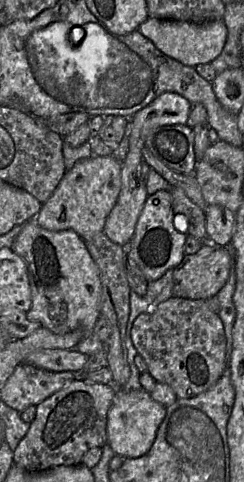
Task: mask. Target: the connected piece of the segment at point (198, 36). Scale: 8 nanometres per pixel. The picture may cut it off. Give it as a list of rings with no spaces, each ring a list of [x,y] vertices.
[[[148,17],[138,30],[164,54],[192,67],[196,67],[198,64],[211,63],[222,52],[228,37],[228,29],[223,19],[195,24]]]

